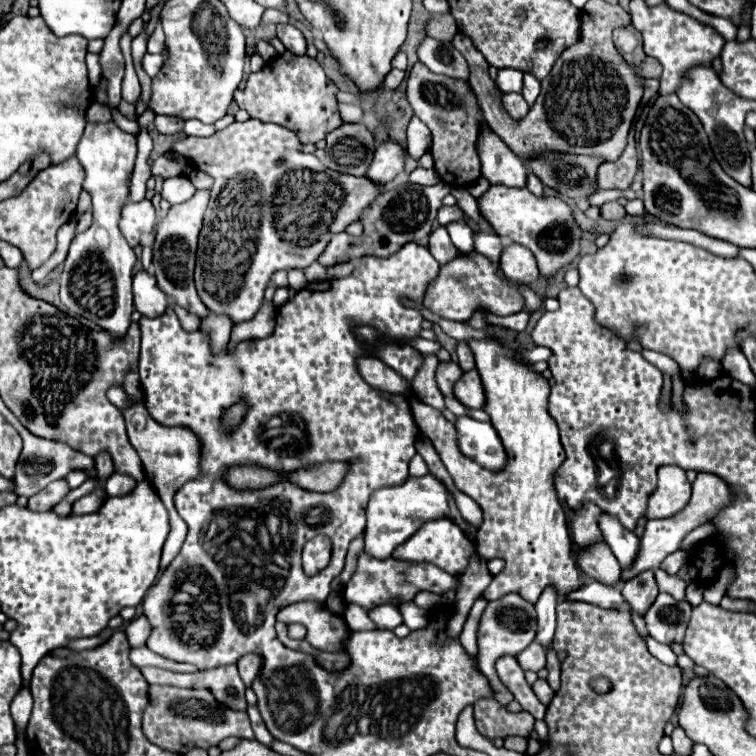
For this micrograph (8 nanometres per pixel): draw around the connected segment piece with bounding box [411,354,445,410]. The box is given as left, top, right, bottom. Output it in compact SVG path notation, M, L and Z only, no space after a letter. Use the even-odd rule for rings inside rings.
M423 354L423 368L419 368L419 372L415 374L415 380L411 382L411 388L413 388L413 394L423 402L423 404L429 404L437 410L443 410L445 404L443 404L443 394L439 392L437 384L435 384L435 370L439 366L439 360L437 356L425 356Z

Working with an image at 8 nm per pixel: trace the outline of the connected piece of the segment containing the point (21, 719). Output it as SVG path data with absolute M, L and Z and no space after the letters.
M25 686L19 690L19 694L11 702L11 714L15 718L15 728L19 732L19 738L25 738L25 728L31 716L31 708L33 708L33 698L31 698L29 688Z

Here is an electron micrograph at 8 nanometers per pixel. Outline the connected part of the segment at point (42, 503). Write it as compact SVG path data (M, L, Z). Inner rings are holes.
M65 480L51 482L39 494L35 494L35 496L29 498L29 508L31 510L39 510L39 512L51 510L55 504L59 504L65 498L67 492L69 492L69 488L67 488L67 482Z

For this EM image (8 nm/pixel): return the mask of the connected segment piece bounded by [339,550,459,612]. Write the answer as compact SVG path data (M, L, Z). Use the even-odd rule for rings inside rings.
M365 550L359 554L357 558L357 568L351 576L351 580L341 588L341 598L343 602L349 604L357 604L363 610L371 612L377 606L387 604L389 600L397 600L399 606L413 602L417 592L435 592L435 594L443 594L449 588L457 588L457 578L443 572L441 568L433 566L433 564L411 564L411 562L399 562L395 558L387 558L387 560L377 560L373 556L369 556Z

